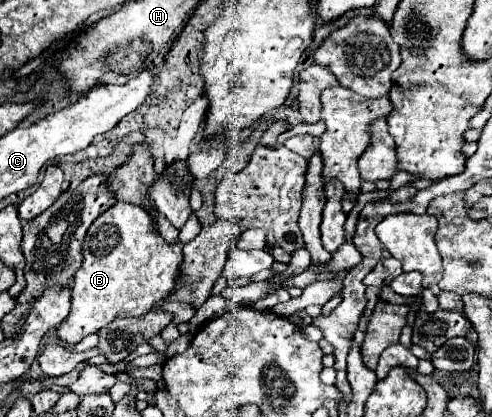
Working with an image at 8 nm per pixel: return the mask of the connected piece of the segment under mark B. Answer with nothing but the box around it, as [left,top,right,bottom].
[54,201,182,345]

